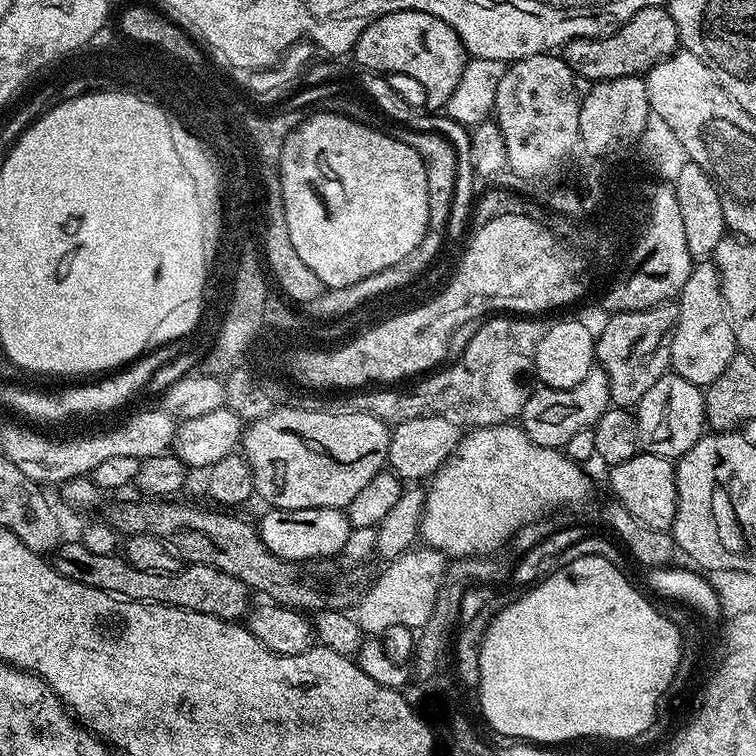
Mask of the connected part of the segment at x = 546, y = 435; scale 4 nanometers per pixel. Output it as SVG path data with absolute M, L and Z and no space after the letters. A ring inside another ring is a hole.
M593 366L586 374L586 378L582 378L578 386L568 389L567 392L536 391L529 391L528 401L522 413L522 427L530 439L538 442L538 446L547 448L563 449L574 434L595 426L612 404L608 373L600 366Z

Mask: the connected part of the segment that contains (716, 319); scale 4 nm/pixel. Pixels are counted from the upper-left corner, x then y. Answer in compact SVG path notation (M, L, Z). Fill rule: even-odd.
M693 263L690 278L686 278L686 286L682 286L678 297L678 322L670 346L671 371L686 378L686 382L707 386L730 366L730 358L734 358L737 351L732 320L720 292L720 272L715 263Z

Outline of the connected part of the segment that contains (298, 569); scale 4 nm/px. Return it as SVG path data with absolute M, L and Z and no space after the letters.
M141 500L124 504L110 517L117 533L135 534L146 532L159 536L165 541L171 542L181 553L186 554L188 564L205 564L214 566L234 578L238 578L253 593L261 592L261 597L267 598L271 603L280 604L284 608L297 610L319 610L321 608L339 609L340 604L348 596L348 580L340 576L335 568L335 563L328 560L279 560L266 545L260 540L260 533L255 527L252 528L244 520L236 516L227 516L227 511L207 512L204 508L191 508L188 504L176 504L180 502L167 502L164 500Z

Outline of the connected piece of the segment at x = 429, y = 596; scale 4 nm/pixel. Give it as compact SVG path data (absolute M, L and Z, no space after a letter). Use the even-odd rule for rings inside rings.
M420 546L403 552L396 560L387 561L383 567L384 573L365 590L360 605L354 611L354 619L359 624L361 633L380 634L376 632L384 632L387 628L423 628L434 610L438 590L444 581L444 553Z

